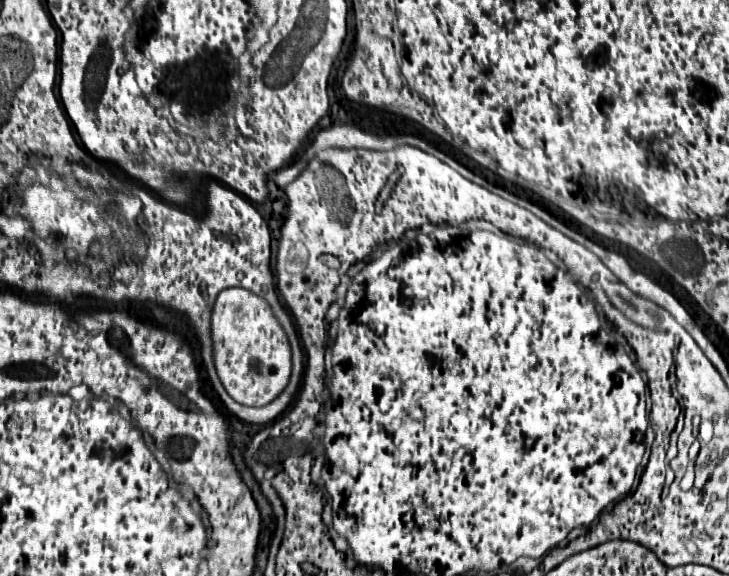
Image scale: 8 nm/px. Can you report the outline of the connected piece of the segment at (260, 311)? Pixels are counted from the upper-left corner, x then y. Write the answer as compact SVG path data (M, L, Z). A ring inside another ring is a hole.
M242 287L224 289L211 314L211 337L218 377L234 401L264 407L284 391L292 373L290 343L270 305L256 293Z

